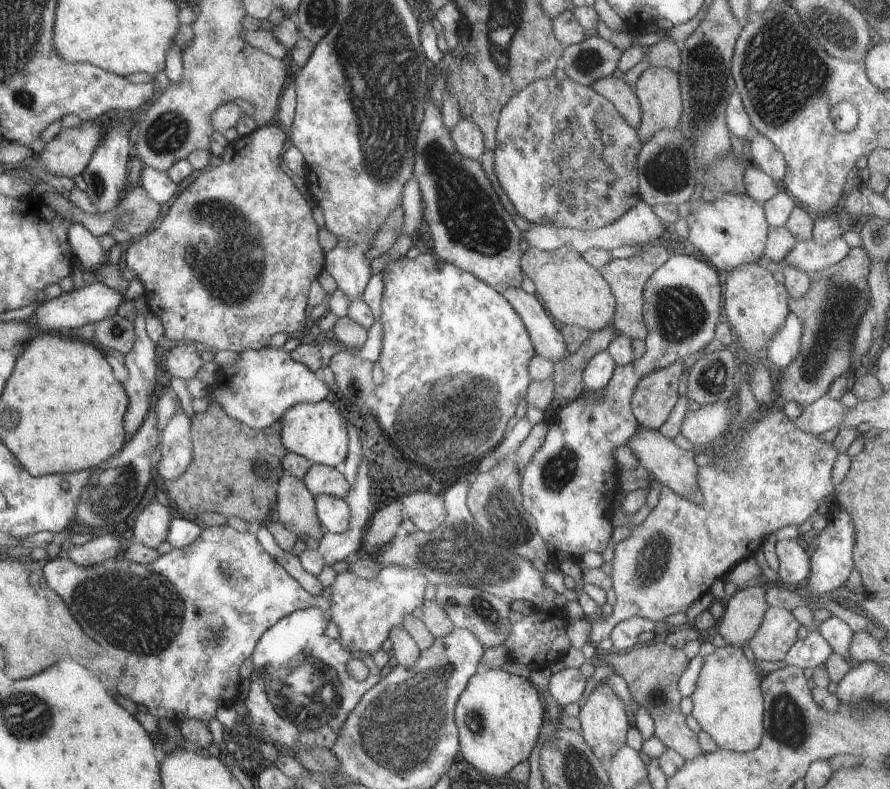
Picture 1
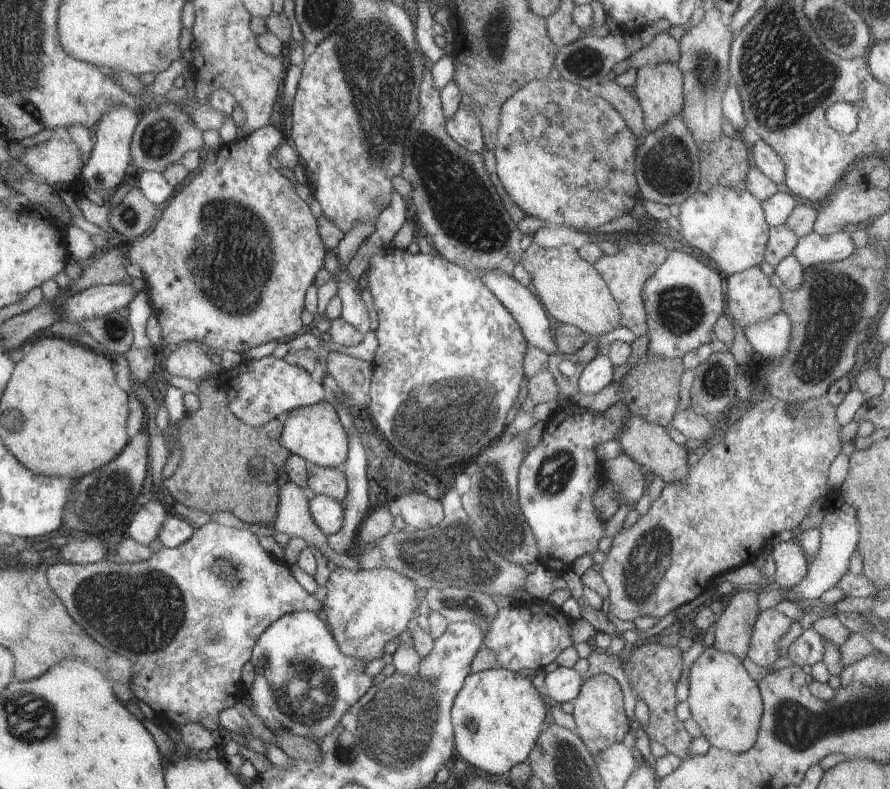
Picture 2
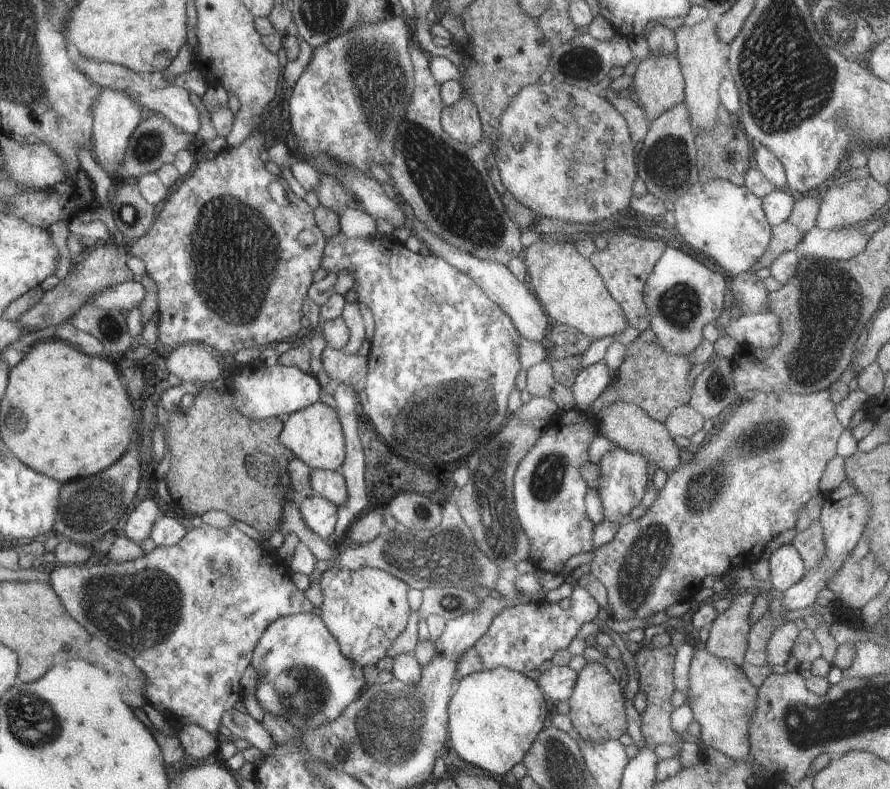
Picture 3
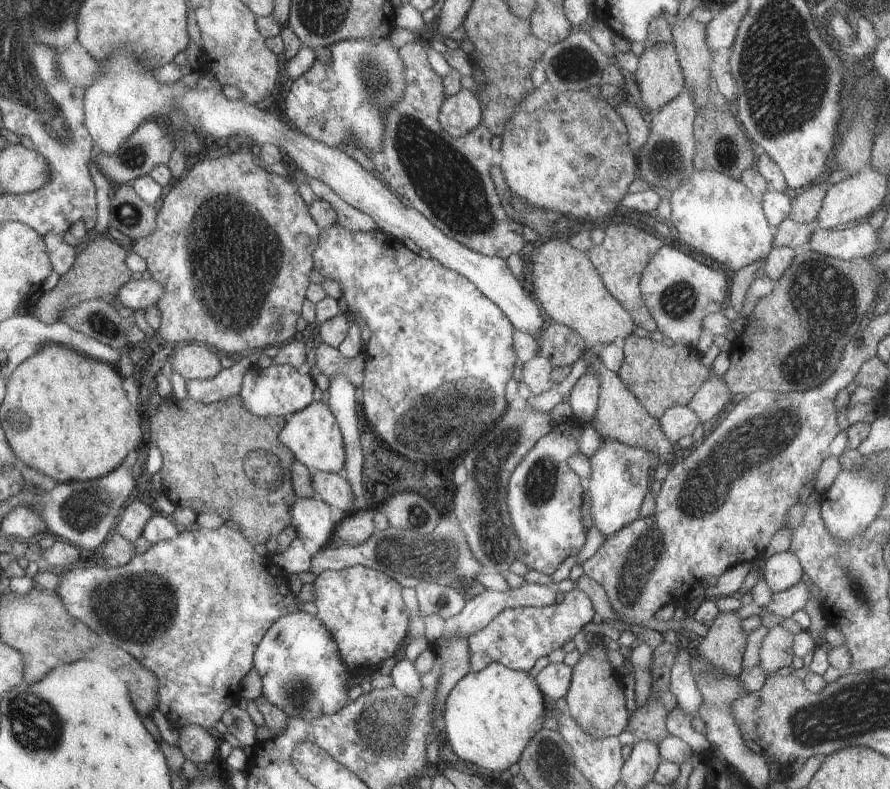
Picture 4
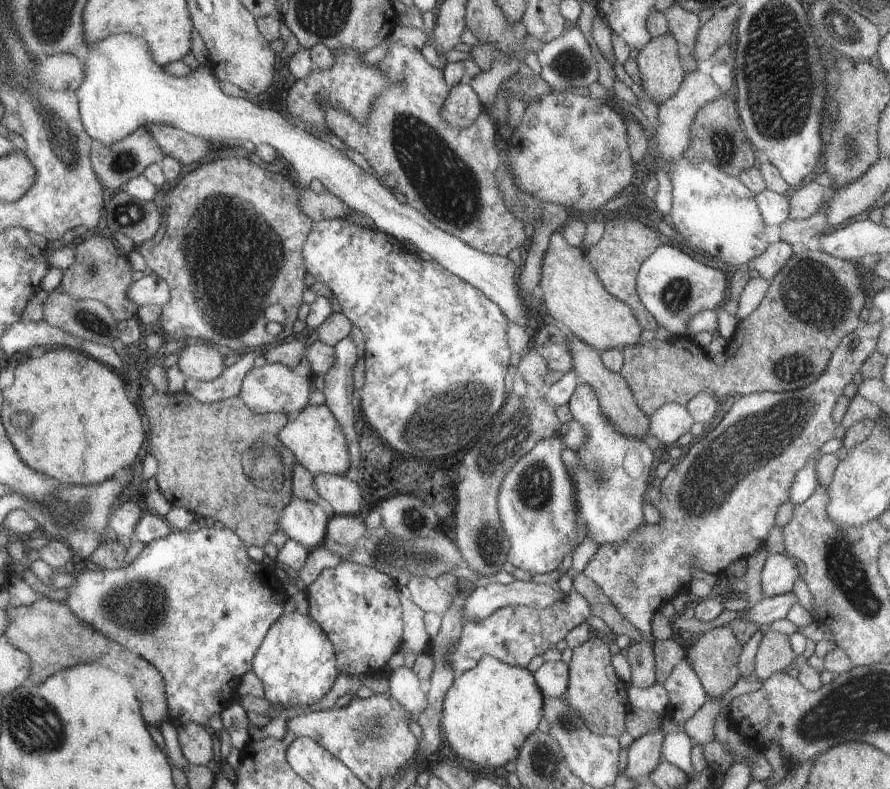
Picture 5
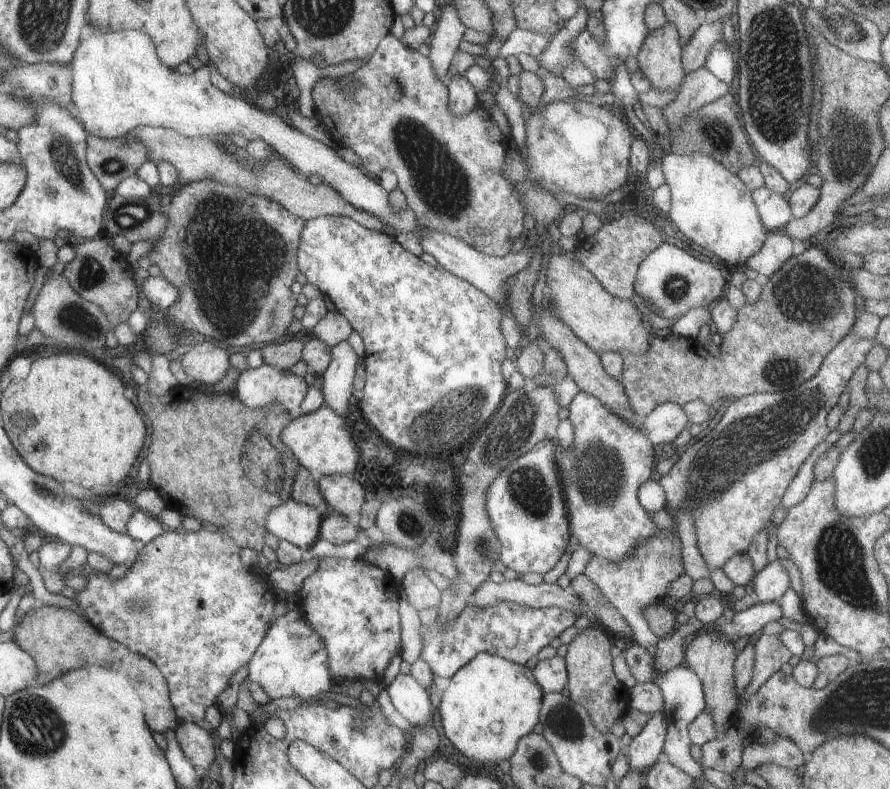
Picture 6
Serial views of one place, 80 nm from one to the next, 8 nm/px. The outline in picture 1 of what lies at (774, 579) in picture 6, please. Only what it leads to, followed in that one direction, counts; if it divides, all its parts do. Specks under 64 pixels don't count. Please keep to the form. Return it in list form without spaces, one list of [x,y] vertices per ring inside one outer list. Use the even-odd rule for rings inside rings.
[[[795,539],[777,541],[775,550],[780,562],[777,571],[780,576],[779,584],[794,588],[810,574],[809,554]]]

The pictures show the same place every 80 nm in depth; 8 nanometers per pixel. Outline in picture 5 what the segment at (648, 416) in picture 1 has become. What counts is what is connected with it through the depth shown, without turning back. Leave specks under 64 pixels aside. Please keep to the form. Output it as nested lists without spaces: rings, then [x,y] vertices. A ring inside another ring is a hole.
[[[805,249],[803,252],[794,253],[782,270],[770,280],[769,290],[760,306],[750,316],[737,323],[735,333],[727,340],[724,366],[713,364],[706,354],[696,356],[696,342],[693,339],[670,337],[660,341],[654,338],[648,342],[640,340],[636,344],[624,346],[622,349],[625,359],[619,373],[629,384],[637,405],[648,416],[652,416],[666,403],[685,406],[702,391],[722,398],[762,391],[781,393],[803,389],[824,374],[826,365],[842,338],[861,325],[860,314],[865,306],[869,306],[870,296],[861,277],[862,272],[859,264],[833,257],[820,250]]]

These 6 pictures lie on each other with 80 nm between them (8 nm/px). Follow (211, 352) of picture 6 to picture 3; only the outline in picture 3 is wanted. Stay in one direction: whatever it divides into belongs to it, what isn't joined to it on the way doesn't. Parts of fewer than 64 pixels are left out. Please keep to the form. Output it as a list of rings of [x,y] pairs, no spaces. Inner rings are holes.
[[[186,343],[165,353],[166,373],[175,374],[183,382],[212,383],[222,375],[216,358],[202,343]]]

